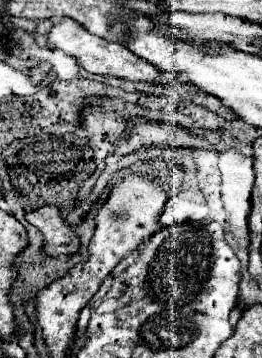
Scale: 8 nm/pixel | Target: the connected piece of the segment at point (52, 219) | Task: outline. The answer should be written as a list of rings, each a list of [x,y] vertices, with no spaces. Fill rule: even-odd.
[[[42,206],[38,210],[26,212],[26,220],[42,232],[46,256],[74,254],[78,250],[80,242],[72,228],[62,220],[58,206]]]

